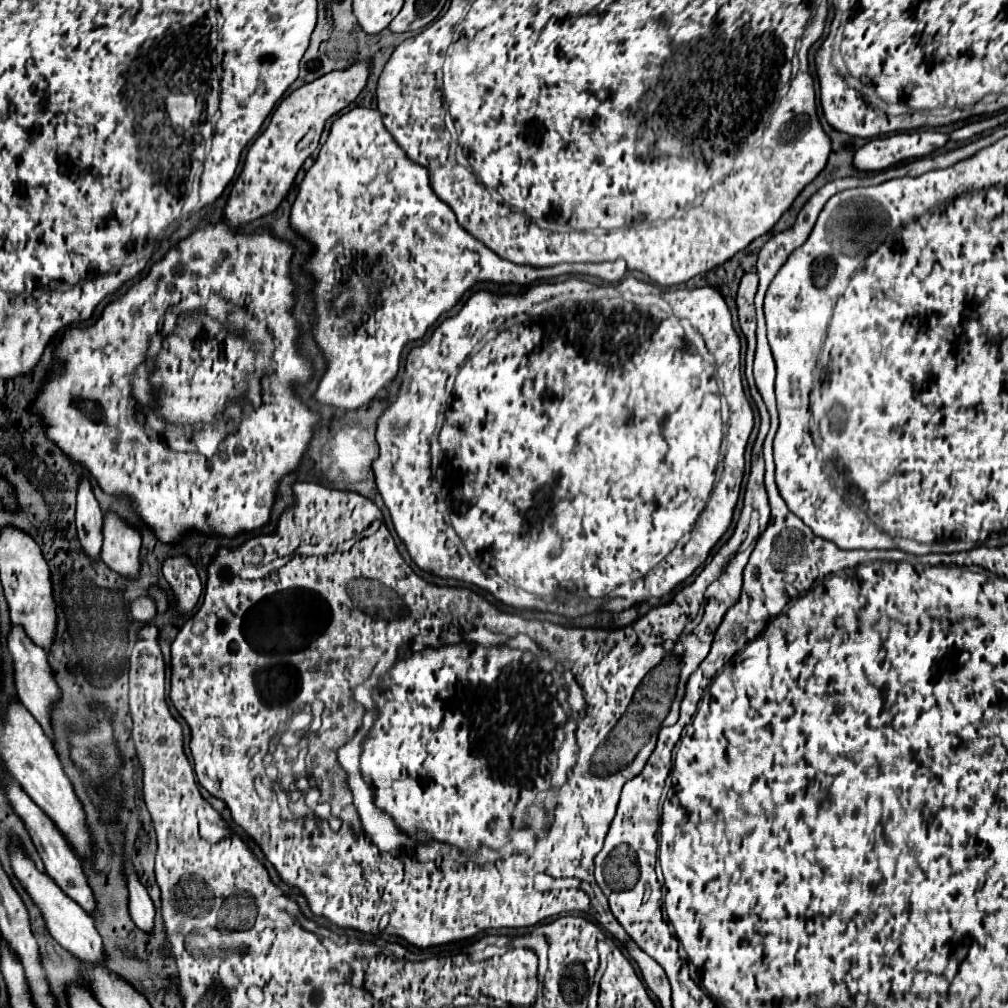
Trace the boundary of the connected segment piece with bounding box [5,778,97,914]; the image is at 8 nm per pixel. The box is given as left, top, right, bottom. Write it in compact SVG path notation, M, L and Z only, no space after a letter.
M7 778L7 780L5 780L5 790L7 790L7 798L9 798L11 806L15 808L17 816L23 820L23 824L25 824L25 828L27 828L27 832L29 832L29 836L31 836L31 840L33 840L39 856L41 856L41 860L43 860L43 864L45 864L47 874L57 882L57 886L59 886L69 898L73 898L83 910L87 910L89 914L93 914L93 912L97 910L97 900L95 900L95 896L93 896L93 890L91 890L89 884L87 884L87 876L85 876L85 872L83 872L83 868L81 868L81 862L79 862L79 858L75 856L75 852L71 850L71 846L65 842L65 838L59 834L59 830L53 826L53 822L51 822L51 820L43 814L43 810L23 792L23 788L21 788L15 780Z

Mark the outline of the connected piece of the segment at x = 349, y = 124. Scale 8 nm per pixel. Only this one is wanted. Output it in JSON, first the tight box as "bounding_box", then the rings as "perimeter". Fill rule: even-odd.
{"bounding_box":[291,108,627,410],"perimeter":[[[353,108],[333,122],[331,134],[321,146],[319,158],[299,186],[299,194],[291,212],[291,224],[309,240],[313,240],[314,246],[314,252],[306,259],[303,272],[312,274],[316,281],[315,294],[319,301],[316,301],[315,322],[311,333],[328,362],[315,398],[323,404],[339,406],[345,410],[359,410],[363,406],[369,406],[371,400],[395,378],[403,346],[407,342],[421,340],[425,336],[425,330],[443,312],[451,310],[463,296],[463,292],[469,290],[475,282],[515,282],[525,286],[535,280],[549,280],[565,274],[589,274],[607,282],[619,282],[627,272],[625,260],[575,262],[533,268],[499,258],[493,250],[483,246],[457,224],[455,214],[449,210],[449,206],[441,204],[441,200],[431,192],[429,172],[405,158],[405,152],[385,130],[381,114],[371,108]],[[347,268],[353,268],[359,276],[371,276],[373,290],[381,292],[377,314],[367,308],[363,324],[357,330],[351,328],[344,317],[340,318],[342,310],[329,313],[335,299],[341,294],[341,288],[347,288]],[[381,284],[387,284],[389,288],[381,290]]]}

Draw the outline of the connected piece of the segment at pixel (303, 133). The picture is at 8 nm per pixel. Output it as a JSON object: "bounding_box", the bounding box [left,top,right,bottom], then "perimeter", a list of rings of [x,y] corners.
{"bounding_box":[225,62,369,228],"perimeter":[[[357,62],[345,72],[329,72],[293,90],[275,110],[267,130],[251,144],[245,166],[225,206],[225,222],[233,228],[273,212],[289,192],[299,168],[315,152],[325,122],[347,108],[365,88],[369,62]]]}

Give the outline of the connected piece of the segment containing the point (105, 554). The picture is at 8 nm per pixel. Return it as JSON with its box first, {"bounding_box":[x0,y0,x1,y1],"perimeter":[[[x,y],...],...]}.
{"bounding_box":[101,514,141,578],"perimeter":[[[115,514],[105,516],[103,526],[103,550],[101,560],[123,578],[137,578],[141,570],[139,552],[141,552],[141,536],[139,530],[127,526]]]}

